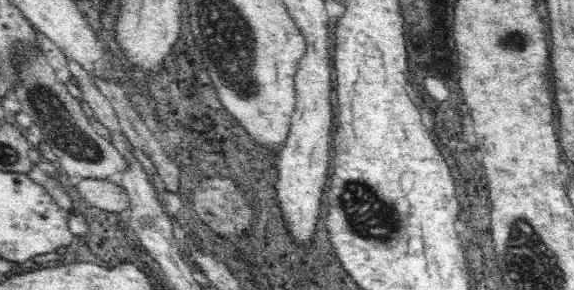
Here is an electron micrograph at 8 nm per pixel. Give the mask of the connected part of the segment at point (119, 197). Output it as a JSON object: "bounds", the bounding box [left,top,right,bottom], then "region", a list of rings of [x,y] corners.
{"bounds":[74,179,130,213],"region":[[[77,179],[74,184],[81,197],[99,209],[119,213],[130,207],[127,190],[107,180]]]}

